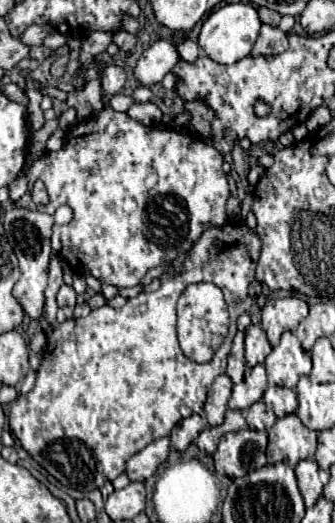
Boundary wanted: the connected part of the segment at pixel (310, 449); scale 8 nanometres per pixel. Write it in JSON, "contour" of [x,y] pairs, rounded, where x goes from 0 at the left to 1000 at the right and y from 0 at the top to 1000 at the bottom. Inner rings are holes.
{"contour":[[[863,793],[827,801],[827,809],[803,820],[797,881],[821,889],[851,874],[863,889],[881,893],[887,881],[934,874],[940,855],[946,855],[946,824],[910,816],[887,793]]]}

